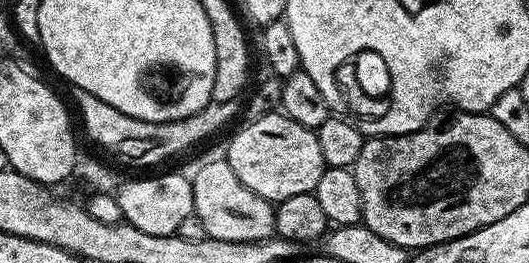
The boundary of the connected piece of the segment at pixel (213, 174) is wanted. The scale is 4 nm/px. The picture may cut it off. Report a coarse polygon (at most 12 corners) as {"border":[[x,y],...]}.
{"border":[[225,161],[195,175],[194,214],[207,236],[274,235],[275,204]]}

